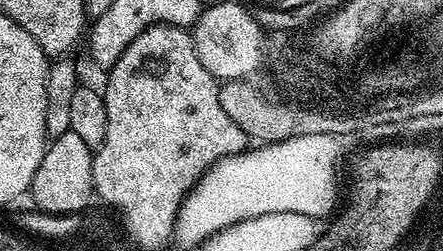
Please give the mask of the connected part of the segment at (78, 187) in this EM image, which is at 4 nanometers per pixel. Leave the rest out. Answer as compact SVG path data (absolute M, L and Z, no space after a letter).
M71 130L61 133L61 137L50 140L45 157L41 157L41 165L37 165L37 173L31 182L29 199L32 199L38 210L49 215L69 215L86 212L91 199L95 195L93 181L93 148L85 145L81 137Z

